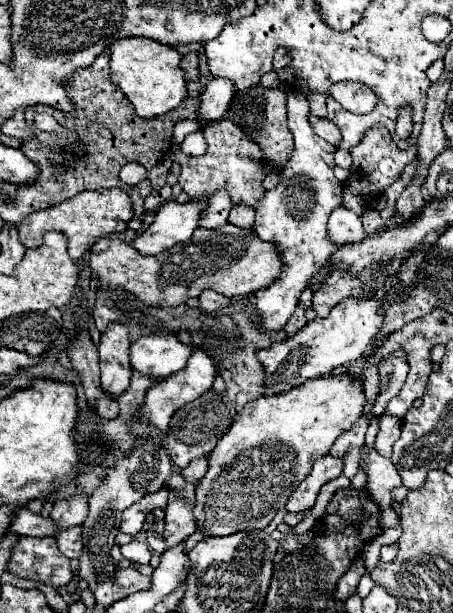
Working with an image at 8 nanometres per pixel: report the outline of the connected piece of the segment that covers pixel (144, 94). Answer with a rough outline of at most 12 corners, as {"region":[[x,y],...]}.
{"region":[[156,40],[110,48],[116,86],[140,118],[186,96],[182,54]]}

